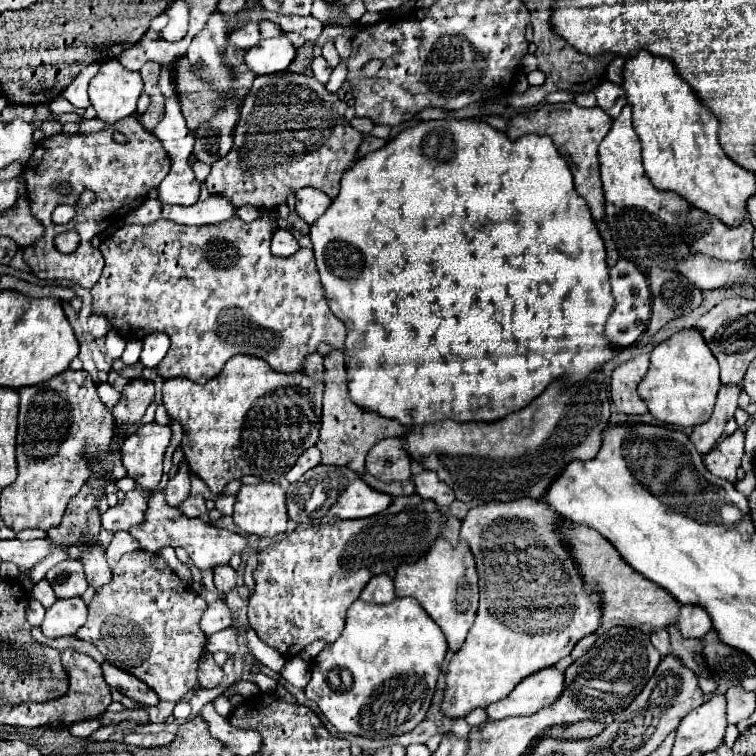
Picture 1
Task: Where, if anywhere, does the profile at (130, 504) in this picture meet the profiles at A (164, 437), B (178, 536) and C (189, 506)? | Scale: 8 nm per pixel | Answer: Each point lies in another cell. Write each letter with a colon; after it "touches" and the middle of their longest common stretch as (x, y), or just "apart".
A: touches (144, 488)
B: touches (144, 514)
C: apart

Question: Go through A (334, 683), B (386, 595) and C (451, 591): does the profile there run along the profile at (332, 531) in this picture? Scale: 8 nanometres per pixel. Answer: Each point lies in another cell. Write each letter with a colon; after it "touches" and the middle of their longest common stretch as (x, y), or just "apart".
A: touches (344, 622)
B: touches (371, 578)
C: touches (419, 558)

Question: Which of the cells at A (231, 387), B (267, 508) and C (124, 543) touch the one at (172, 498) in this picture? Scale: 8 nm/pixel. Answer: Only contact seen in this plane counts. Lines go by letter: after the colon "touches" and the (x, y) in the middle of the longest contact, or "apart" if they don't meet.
A: touches (188, 465)
B: apart
C: apart

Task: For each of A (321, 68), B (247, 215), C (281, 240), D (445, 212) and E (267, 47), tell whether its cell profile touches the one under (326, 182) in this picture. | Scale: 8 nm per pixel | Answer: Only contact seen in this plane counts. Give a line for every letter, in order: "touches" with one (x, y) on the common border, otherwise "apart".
A: touches (317, 80)
B: touches (251, 205)
C: apart
D: touches (341, 178)
E: touches (272, 73)

